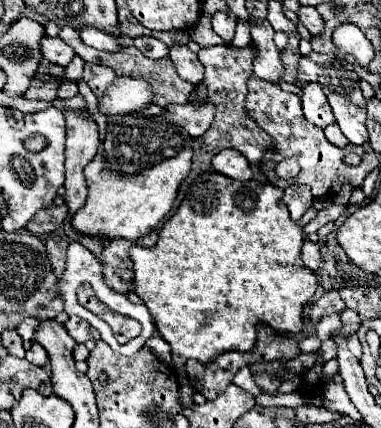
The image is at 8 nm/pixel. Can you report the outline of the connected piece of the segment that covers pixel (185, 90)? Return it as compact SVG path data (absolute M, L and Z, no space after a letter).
M60 27L60 39L62 39L64 43L72 45L72 49L76 51L76 55L80 55L86 63L100 63L100 65L106 65L106 67L114 69L114 73L120 75L120 77L136 77L136 79L148 81L148 83L152 85L152 89L154 89L154 103L160 105L160 107L166 107L166 105L170 105L170 103L186 103L188 97L190 97L190 93L194 91L194 85L192 85L192 83L188 83L188 81L180 79L180 75L176 75L176 69L172 67L172 61L170 61L168 57L154 61L154 59L148 59L148 57L146 57L140 49L136 49L136 47L122 47L122 49L116 51L116 53L96 51L96 49L84 45L82 39L80 39L80 33L76 33L76 29L72 29L72 27Z

